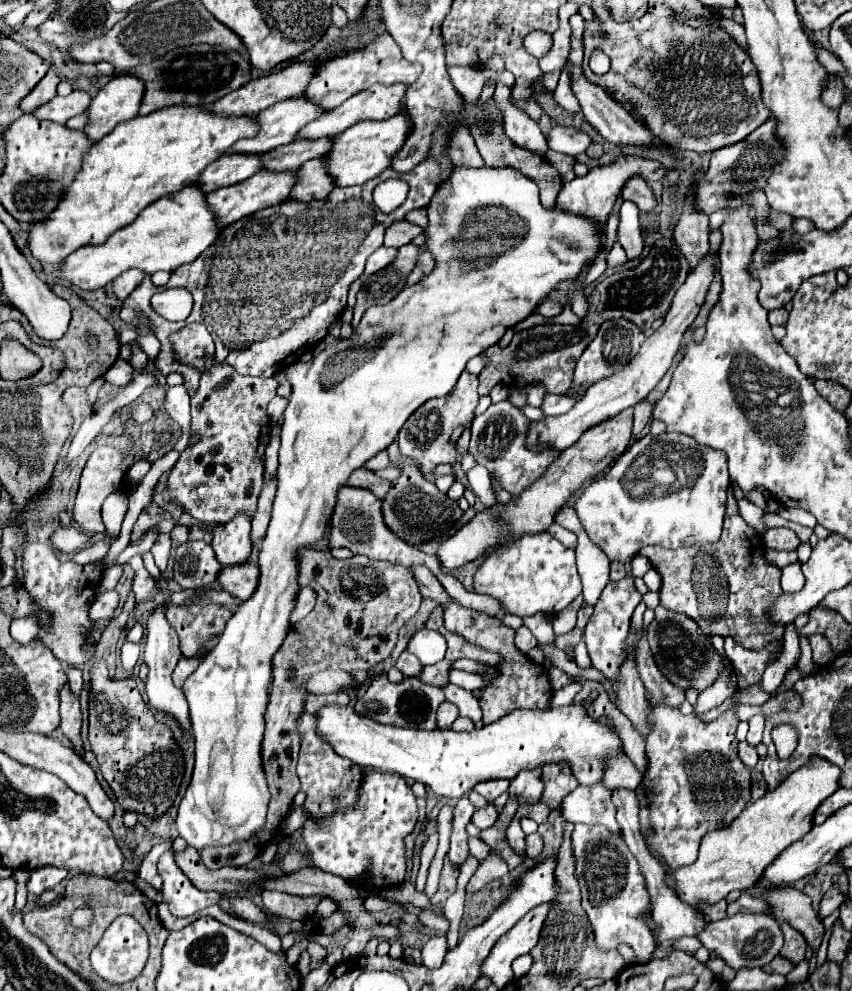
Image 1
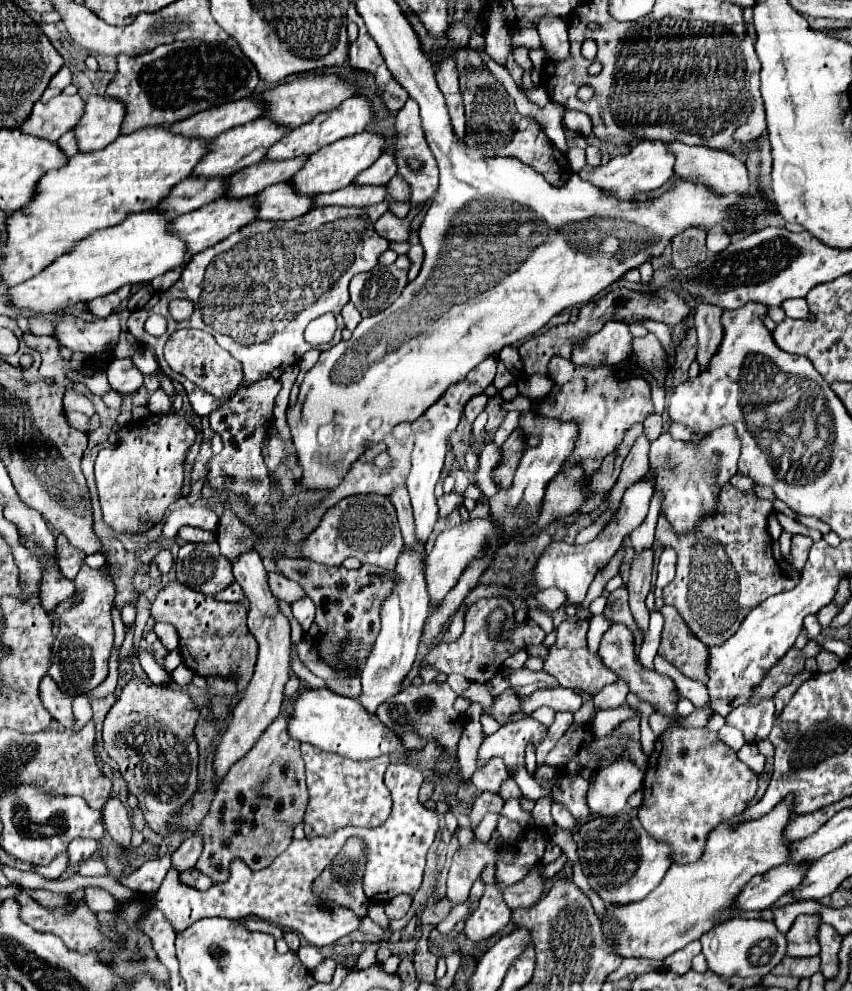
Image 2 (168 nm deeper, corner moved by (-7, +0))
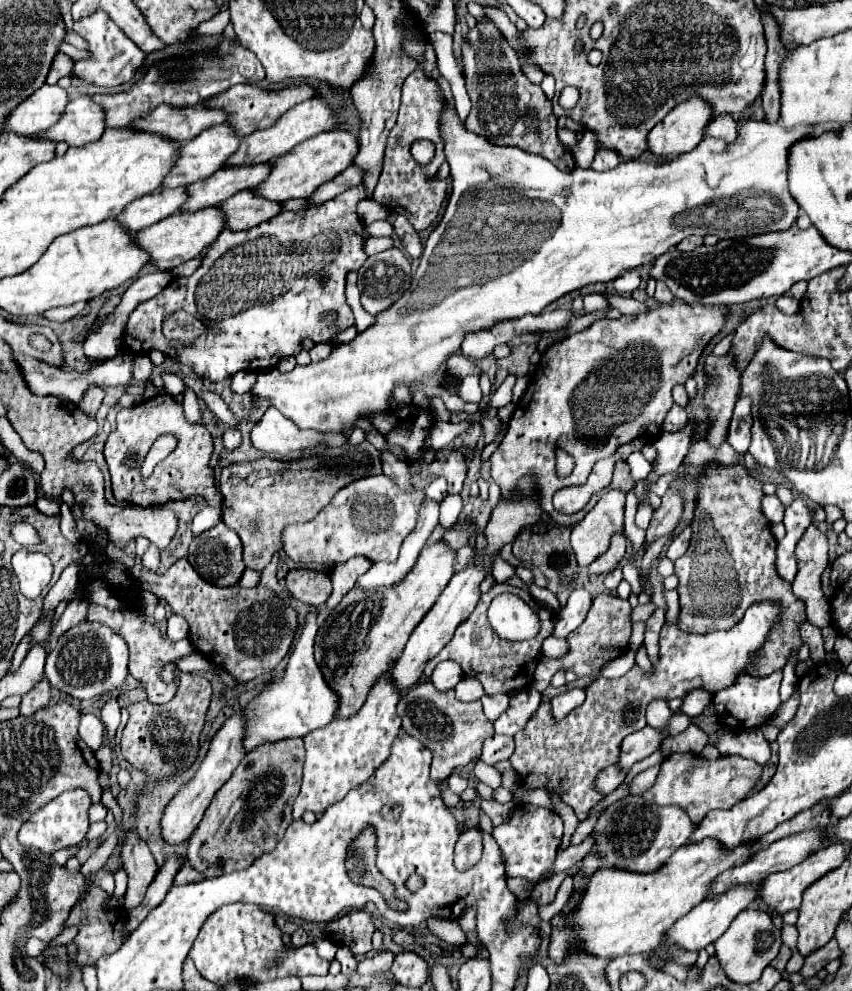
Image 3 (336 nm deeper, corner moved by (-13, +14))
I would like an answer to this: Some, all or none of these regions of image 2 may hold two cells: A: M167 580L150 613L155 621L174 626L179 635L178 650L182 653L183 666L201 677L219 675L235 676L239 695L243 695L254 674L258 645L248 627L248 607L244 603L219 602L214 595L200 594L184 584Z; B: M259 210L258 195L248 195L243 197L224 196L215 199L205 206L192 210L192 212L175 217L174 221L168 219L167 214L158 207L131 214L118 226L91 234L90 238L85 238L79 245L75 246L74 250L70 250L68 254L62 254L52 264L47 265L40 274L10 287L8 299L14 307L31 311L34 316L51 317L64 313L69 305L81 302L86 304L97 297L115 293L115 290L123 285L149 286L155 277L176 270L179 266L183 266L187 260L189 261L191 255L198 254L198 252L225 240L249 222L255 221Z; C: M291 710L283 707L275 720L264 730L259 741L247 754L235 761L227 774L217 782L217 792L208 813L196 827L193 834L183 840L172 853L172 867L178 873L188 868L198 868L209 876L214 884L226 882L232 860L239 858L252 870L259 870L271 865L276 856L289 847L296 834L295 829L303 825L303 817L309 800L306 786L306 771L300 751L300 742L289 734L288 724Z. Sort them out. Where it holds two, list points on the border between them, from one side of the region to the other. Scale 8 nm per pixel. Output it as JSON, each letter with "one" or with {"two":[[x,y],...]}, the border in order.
{"A":"one","B":{"two":[[172,221],[169,227],[186,242],[190,255]]},"C":{"two":[[196,831],[203,836],[203,845],[194,867]]}}

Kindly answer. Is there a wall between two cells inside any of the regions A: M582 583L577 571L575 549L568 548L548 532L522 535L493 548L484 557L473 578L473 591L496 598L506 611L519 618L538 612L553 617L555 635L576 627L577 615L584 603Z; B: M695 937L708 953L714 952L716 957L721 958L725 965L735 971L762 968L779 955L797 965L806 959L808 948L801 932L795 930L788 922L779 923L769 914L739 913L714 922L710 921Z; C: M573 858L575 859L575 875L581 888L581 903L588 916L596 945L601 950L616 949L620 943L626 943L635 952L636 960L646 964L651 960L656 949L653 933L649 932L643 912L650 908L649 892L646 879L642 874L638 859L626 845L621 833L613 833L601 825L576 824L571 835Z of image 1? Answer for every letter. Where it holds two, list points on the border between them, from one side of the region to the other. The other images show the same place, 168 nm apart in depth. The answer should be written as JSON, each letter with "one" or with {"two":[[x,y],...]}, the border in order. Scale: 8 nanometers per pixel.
{"A":{"two":[[580,594],[566,605],[553,617]]},"B":{"two":[[780,923],[779,927],[783,936],[783,942],[779,949],[779,954]]},"C":"one"}

